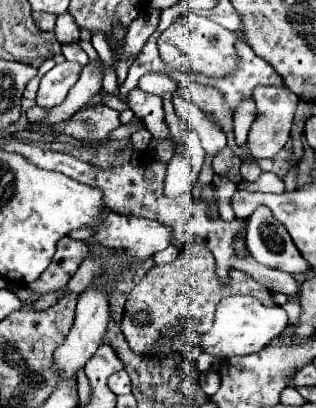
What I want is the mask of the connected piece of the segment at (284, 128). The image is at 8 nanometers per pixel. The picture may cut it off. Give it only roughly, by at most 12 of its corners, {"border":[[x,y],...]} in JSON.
{"border":[[257,87],[259,115],[247,153],[275,157],[289,139],[299,97],[281,87]]}

